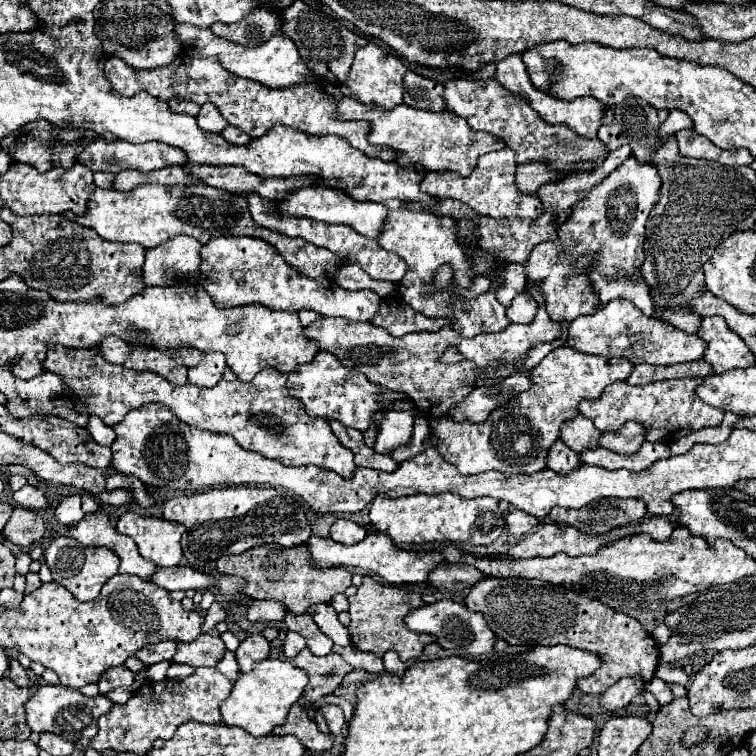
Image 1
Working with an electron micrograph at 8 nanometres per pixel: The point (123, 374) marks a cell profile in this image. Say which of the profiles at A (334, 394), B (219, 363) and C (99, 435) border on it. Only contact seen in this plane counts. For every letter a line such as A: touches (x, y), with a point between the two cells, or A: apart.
A: touches (300, 401)
B: touches (204, 387)
C: touches (101, 419)

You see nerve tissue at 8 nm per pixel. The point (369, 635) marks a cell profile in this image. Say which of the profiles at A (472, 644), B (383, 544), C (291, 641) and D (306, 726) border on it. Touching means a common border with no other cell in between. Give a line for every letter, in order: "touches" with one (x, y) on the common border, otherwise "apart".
A: touches (413, 630)
B: touches (372, 575)
C: apart
D: apart

